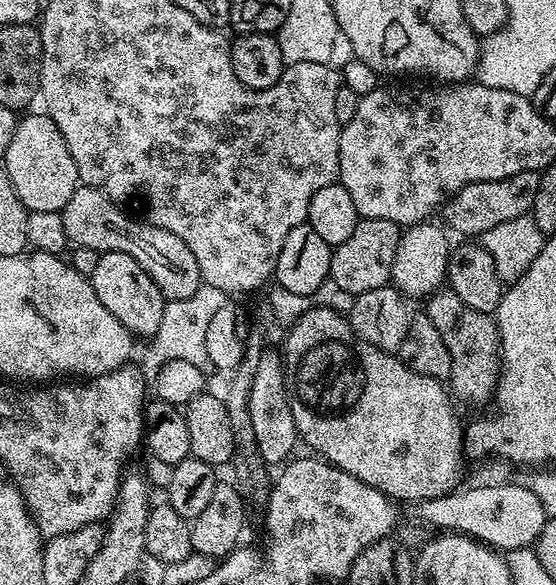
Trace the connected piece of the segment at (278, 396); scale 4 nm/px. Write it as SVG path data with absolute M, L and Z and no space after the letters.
M264 351L258 359L258 367L248 391L248 405L262 459L269 467L283 466L293 456L292 448L298 445L298 434L290 404L290 390L286 384L284 362L279 352Z

